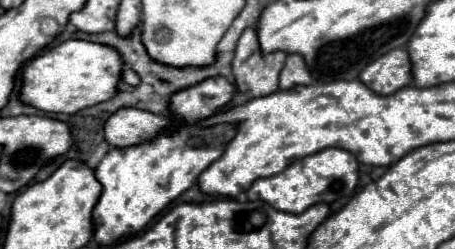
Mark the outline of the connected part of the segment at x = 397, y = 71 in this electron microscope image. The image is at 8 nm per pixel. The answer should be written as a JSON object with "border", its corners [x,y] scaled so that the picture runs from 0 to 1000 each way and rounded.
{"border":[[[864,197],[829,245],[811,253],[789,317],[833,382],[859,382],[881,349],[908,333],[903,301],[903,237],[895,197]]]}

